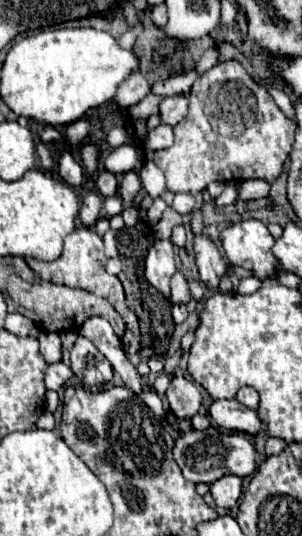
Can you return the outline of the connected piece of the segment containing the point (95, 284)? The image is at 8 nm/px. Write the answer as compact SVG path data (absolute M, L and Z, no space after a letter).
M78 227L76 231L72 231L70 235L66 235L64 239L64 251L62 255L52 261L52 263L44 263L40 259L32 259L28 257L26 263L30 265L30 269L34 273L38 273L44 281L50 281L50 283L60 283L60 285L66 285L66 287L78 287L78 289L86 289L94 295L100 295L104 299L108 299L112 303L112 307L120 313L120 317L126 321L126 333L122 337L122 343L124 343L124 349L126 353L138 353L140 351L140 327L138 327L138 317L126 307L124 303L124 289L122 289L122 283L118 281L118 277L114 275L108 275L104 271L104 265L106 265L108 257L104 255L104 241L102 237L90 229L90 227Z

